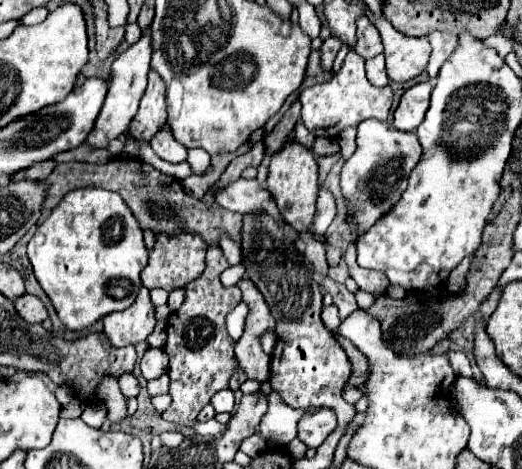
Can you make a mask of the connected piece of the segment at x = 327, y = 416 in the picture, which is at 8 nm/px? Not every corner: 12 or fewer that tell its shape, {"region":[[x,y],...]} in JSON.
{"region":[[324,407],[304,415],[298,439],[320,447],[336,429],[336,415]]}

